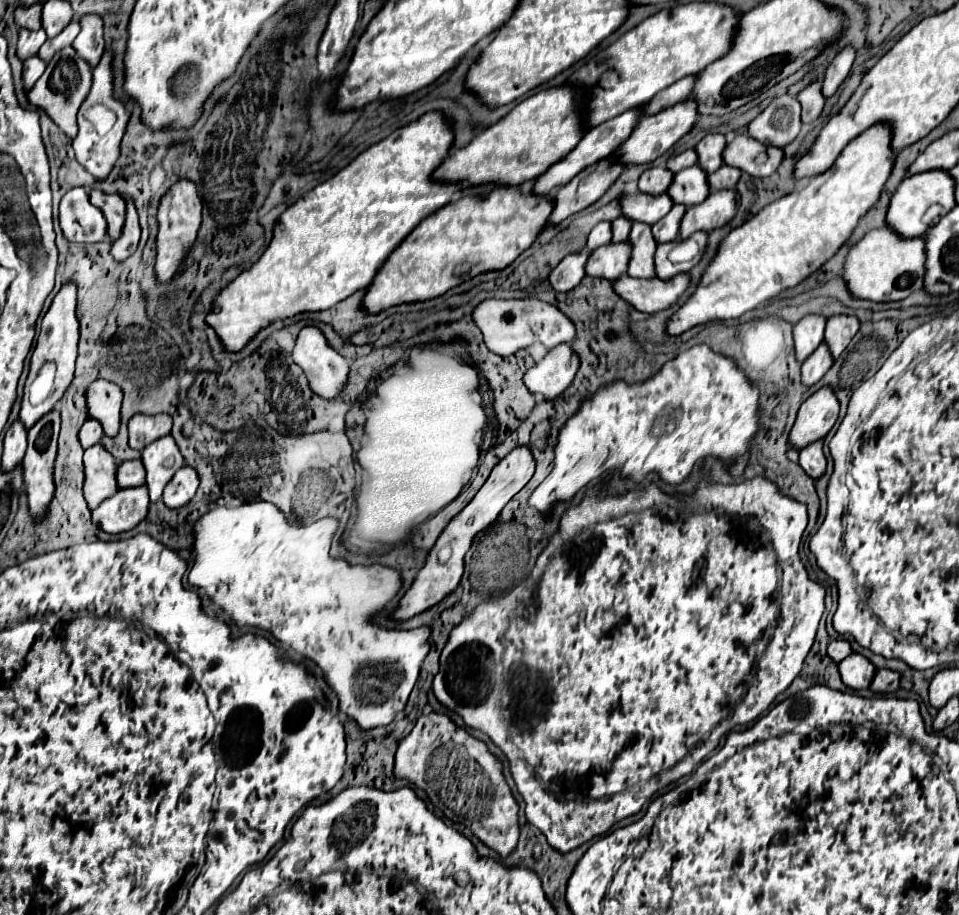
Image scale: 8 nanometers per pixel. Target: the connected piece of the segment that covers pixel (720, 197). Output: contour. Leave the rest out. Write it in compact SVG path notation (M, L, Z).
M734 189L728 191L712 191L702 203L692 205L684 213L684 221L680 221L680 239L690 237L696 231L714 231L724 227L738 209L738 193Z

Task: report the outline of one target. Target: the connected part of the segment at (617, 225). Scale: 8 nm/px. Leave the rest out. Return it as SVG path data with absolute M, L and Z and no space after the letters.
M626 217L614 219L614 221L612 221L612 241L614 241L614 243L626 241L628 235L630 235L630 225L632 225L632 221L626 219Z

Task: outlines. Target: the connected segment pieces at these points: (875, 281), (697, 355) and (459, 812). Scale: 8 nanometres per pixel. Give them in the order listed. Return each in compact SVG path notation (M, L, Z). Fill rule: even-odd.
M888 227L874 229L864 235L846 255L842 267L842 281L854 299L868 299L874 303L902 301L912 291L922 289L924 281L924 239L900 239Z
M694 345L692 349L680 353L674 361L668 361L662 371L658 371L652 379L636 385L626 385L624 381L616 381L604 389L600 389L594 397L586 399L580 411L566 421L560 429L554 469L542 481L542 485L530 495L528 505L538 509L540 513L548 513L552 505L560 499L572 499L580 487L600 479L604 473L622 469L624 477L632 477L634 481L642 481L646 473L656 471L666 483L680 483L684 475L690 475L692 465L706 457L716 455L720 459L736 459L732 465L732 475L742 475L748 463L746 451L752 441L752 435L758 431L758 389L750 387L752 383L744 377L744 373L736 367L736 363L728 357L722 357L708 349L706 345ZM672 369L672 375L668 371Z
M428 713L422 715L410 735L402 739L398 751L396 751L396 767L394 775L398 779L410 779L416 787L424 789L428 793L428 799L434 803L436 809L440 809L450 821L468 827L484 845L500 853L500 857L506 857L518 843L520 827L518 827L518 803L510 793L510 787L506 785L502 777L502 765L496 761L496 757L488 751L488 747L474 739L470 733L460 729L448 715L444 713Z

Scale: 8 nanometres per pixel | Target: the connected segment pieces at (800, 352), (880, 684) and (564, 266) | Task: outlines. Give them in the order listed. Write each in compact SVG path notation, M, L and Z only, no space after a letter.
M818 315L804 317L800 323L794 327L794 351L796 351L796 361L804 363L822 343L824 339L824 325L826 319Z
M880 669L876 671L876 677L870 685L874 693L894 693L900 687L900 673L890 671L890 669Z
M574 253L564 257L548 277L550 287L554 291L572 291L586 275L584 273L586 261L588 261L588 253Z

